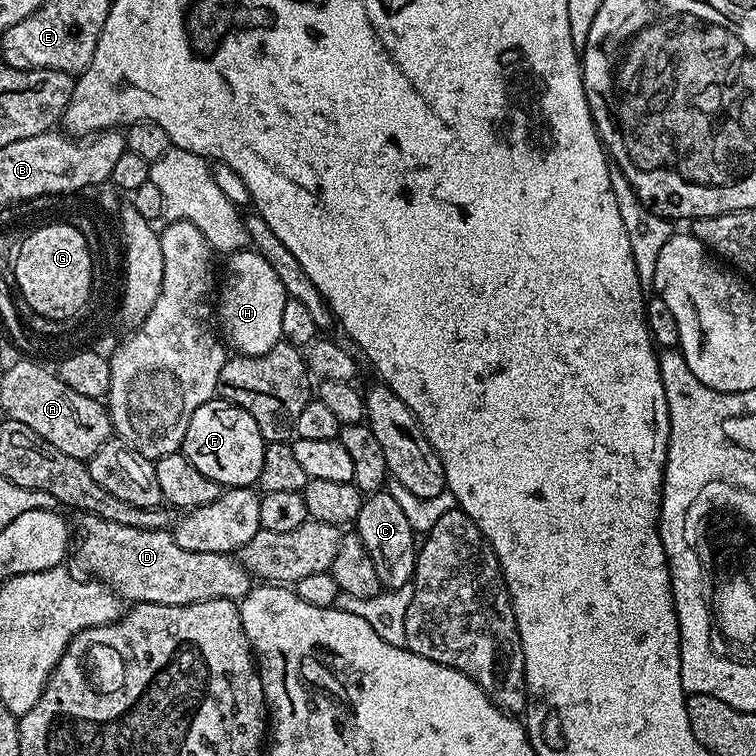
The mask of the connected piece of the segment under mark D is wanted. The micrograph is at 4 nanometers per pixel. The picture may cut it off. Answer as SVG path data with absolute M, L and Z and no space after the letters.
M81 515L80 556L92 567L91 575L103 582L128 602L138 604L193 604L203 600L243 600L253 587L253 577L240 565L235 555L215 552L184 552L175 535L168 530L142 530L138 526L122 526L119 522L106 522L106 518Z

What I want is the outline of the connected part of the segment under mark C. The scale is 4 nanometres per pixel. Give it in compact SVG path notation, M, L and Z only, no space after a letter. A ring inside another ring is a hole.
M388 490L365 495L362 510L358 510L358 518L354 521L354 531L362 538L362 546L366 546L366 554L370 554L374 570L378 570L381 589L401 588L412 583L412 575L416 569L418 536L412 530L405 512Z

